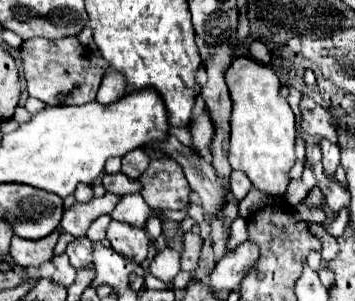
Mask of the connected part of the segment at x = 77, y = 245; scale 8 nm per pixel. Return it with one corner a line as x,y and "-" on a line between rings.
86,236
74,238
70,242
70,246
66,248
66,254
70,258
70,264
76,270
84,270
84,268
92,268
94,266
94,244

